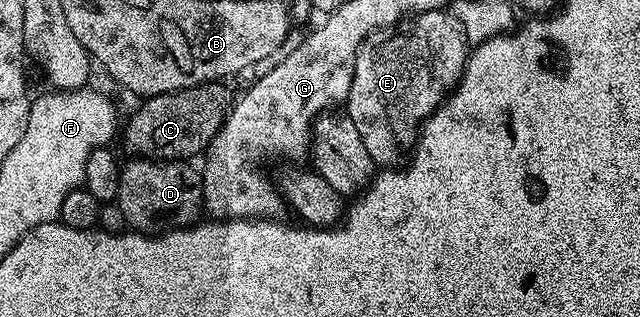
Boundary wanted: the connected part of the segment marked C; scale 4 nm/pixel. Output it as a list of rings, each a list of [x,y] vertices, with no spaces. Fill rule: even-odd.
[[[202,81],[200,85],[146,98],[140,104],[143,106],[128,119],[127,130],[123,133],[128,147],[135,152],[132,154],[156,161],[198,158],[223,126],[227,110],[233,104],[232,94],[227,94],[223,85],[226,84],[219,81]]]

